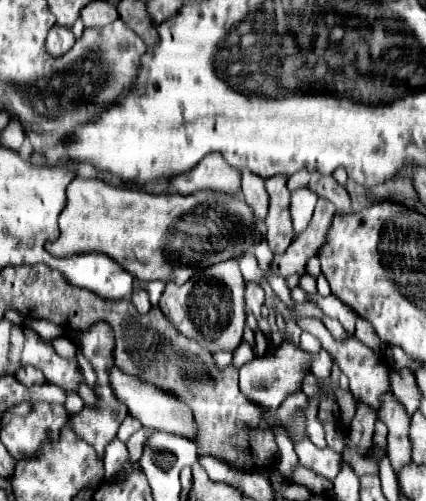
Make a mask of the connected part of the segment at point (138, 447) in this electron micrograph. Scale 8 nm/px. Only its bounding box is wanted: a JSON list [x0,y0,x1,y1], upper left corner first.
[126,428,153,462]

